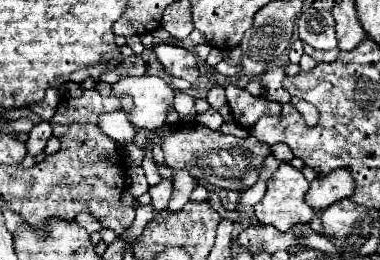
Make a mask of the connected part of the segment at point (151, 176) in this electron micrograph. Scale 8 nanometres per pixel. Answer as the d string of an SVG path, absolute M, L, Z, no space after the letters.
M151 141L148 142L147 150L145 151L146 153L142 163L142 168L145 171L145 175L150 186L155 186L162 180L162 178L159 176L157 166L155 166L155 163L152 159L151 152L153 145L154 145L153 142Z

